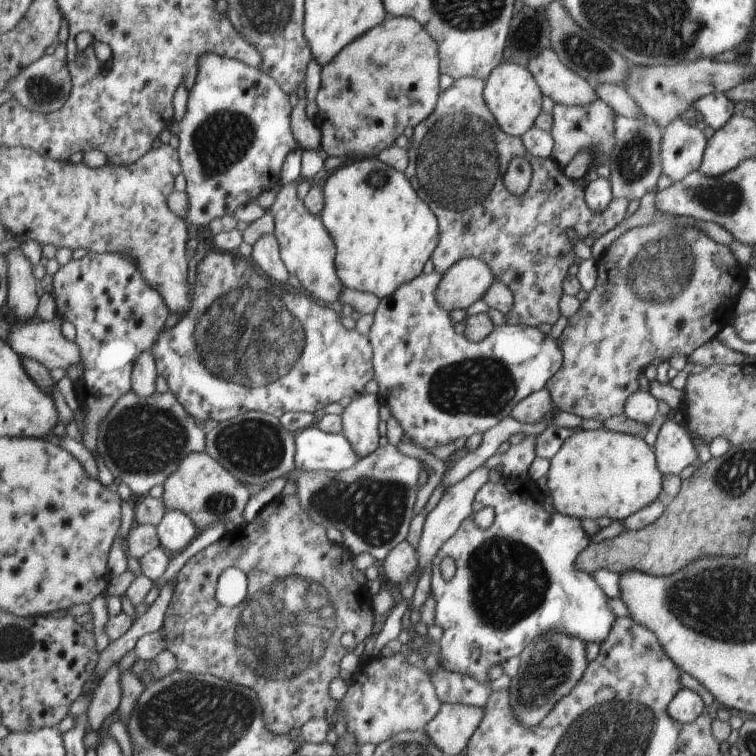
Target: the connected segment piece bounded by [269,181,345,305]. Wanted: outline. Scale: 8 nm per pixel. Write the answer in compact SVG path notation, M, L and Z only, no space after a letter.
M299 181L283 184L276 194L276 200L269 209L275 223L273 236L278 242L281 260L288 273L296 276L314 298L338 305L345 289L335 270L335 245L320 216L310 212L303 200L298 198L298 185Z

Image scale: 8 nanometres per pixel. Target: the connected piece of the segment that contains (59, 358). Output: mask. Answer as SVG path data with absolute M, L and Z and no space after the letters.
M59 318L52 322L44 322L32 319L31 321L18 321L14 326L10 326L10 334L8 334L8 343L10 347L18 352L21 357L29 357L40 362L48 371L54 368L67 369L71 364L81 362L80 348L76 342L68 341L61 334L61 322Z

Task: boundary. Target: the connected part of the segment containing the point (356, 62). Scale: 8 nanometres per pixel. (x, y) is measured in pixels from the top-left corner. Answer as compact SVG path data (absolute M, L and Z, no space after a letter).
M390 17L385 19L379 26L366 32L362 37L356 38L349 46L346 46L331 62L322 68L322 84L316 96L318 113L316 123L322 132L320 150L327 156L344 156L357 154L357 158L376 157L386 148L395 145L395 141L404 133L406 128L419 126L430 114L434 113L437 106L441 89L439 88L439 53L436 42L426 34L426 30L414 19L409 17Z

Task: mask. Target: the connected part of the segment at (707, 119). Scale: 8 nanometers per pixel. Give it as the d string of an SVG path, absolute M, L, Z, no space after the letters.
M713 94L697 98L691 108L702 114L705 125L718 131L734 115L735 104L724 94Z

